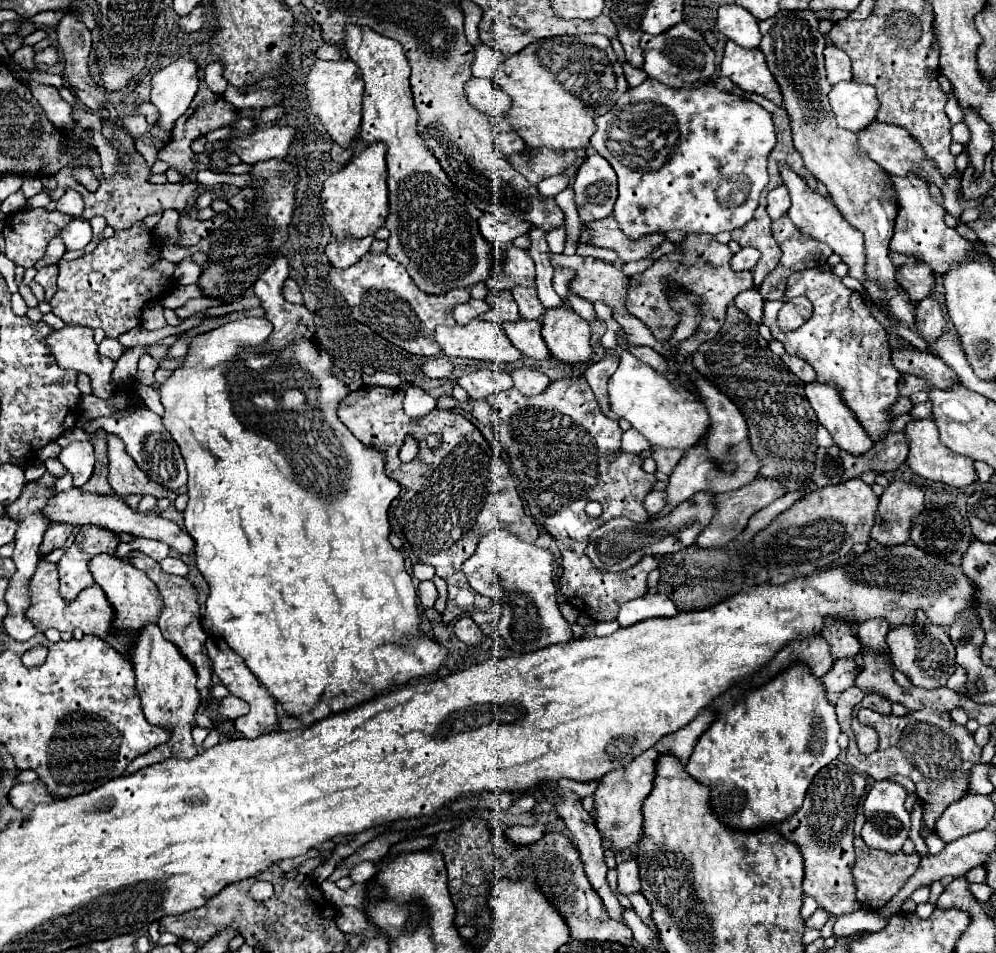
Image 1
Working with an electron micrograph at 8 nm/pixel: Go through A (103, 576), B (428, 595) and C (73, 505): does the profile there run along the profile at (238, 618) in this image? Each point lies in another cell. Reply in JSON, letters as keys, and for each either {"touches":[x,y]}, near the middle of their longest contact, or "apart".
{"A":"apart","B":{"touches":[417,599]},"C":{"touches":[192,539]}}

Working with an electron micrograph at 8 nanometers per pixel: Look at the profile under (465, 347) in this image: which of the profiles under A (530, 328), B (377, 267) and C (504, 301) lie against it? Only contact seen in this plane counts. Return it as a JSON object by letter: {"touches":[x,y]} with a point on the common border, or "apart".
{"A":{"touches":[512,343]},"B":{"touches":[434,335]},"C":{"touches":[491,321]}}

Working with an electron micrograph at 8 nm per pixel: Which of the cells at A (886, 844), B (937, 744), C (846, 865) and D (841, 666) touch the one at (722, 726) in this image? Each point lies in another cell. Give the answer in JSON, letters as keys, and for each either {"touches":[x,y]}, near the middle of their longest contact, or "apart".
{"A":"apart","B":{"touches":[837,719]},"C":{"touches":[807,791]},"D":{"touches":[822,686]}}

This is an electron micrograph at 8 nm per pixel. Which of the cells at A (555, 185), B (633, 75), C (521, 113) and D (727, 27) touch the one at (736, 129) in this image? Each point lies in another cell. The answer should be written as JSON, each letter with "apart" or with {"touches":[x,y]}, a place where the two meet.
{"A":"apart","B":{"touches":[640,84]},"C":{"touches":[604,113]},"D":"apart"}

